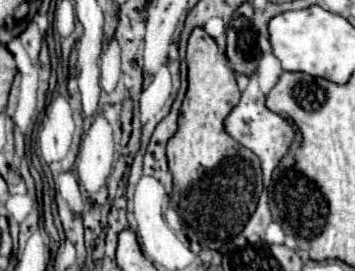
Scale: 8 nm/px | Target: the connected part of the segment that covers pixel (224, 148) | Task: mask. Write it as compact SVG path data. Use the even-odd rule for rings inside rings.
M194 28L194 32L190 34L188 50L186 50L186 64L188 64L188 90L182 102L182 112L178 116L178 130L168 140L168 148L166 148L168 170L174 180L172 204L182 214L186 224L196 230L202 248L220 250L234 236L242 232L242 228L254 214L258 196L262 192L262 170L260 170L258 156L250 150L244 150L238 142L234 142L234 138L230 138L224 132L224 118L238 104L240 90L236 86L236 78L234 78L228 58L218 50L216 42L202 28Z

